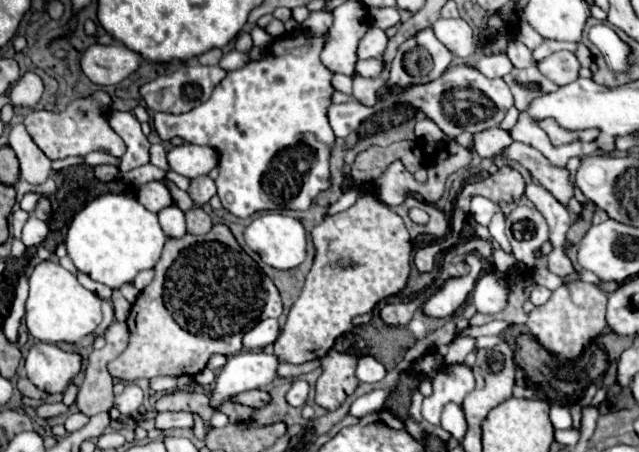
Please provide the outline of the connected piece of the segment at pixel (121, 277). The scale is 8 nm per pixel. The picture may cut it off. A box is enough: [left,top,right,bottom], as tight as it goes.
[64,193,166,289]

